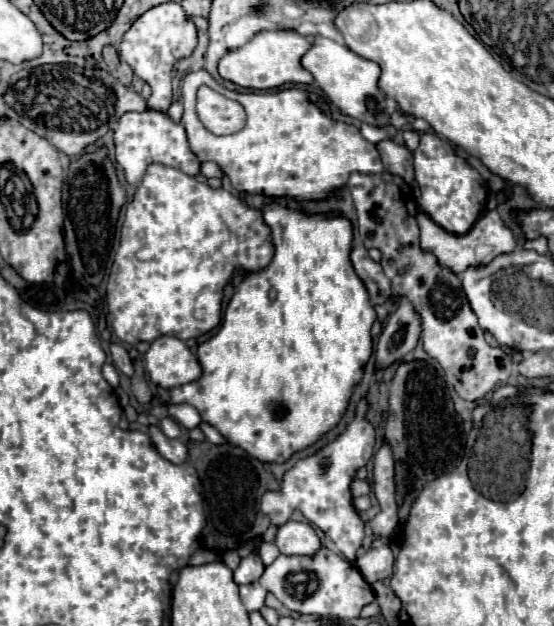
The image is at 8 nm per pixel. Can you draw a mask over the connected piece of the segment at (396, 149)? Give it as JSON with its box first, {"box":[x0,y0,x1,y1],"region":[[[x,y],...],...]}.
{"box":[376,140,414,182],"region":[[[382,140],[376,144],[376,150],[384,162],[384,170],[390,174],[402,176],[406,182],[414,180],[412,152],[406,146],[396,144],[394,140]]]}

